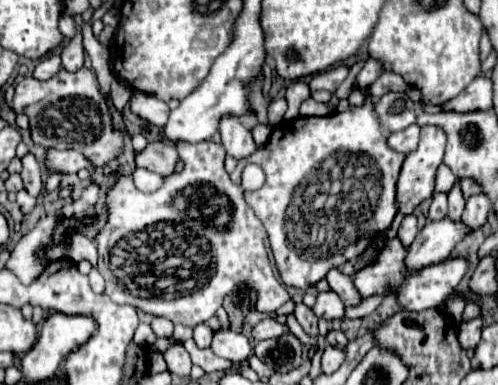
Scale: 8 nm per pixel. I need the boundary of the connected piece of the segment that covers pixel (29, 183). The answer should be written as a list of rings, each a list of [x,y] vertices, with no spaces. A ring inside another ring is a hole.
[[[26,154],[20,158],[22,162],[22,182],[24,182],[24,190],[32,196],[38,196],[42,192],[42,164],[32,156]]]

